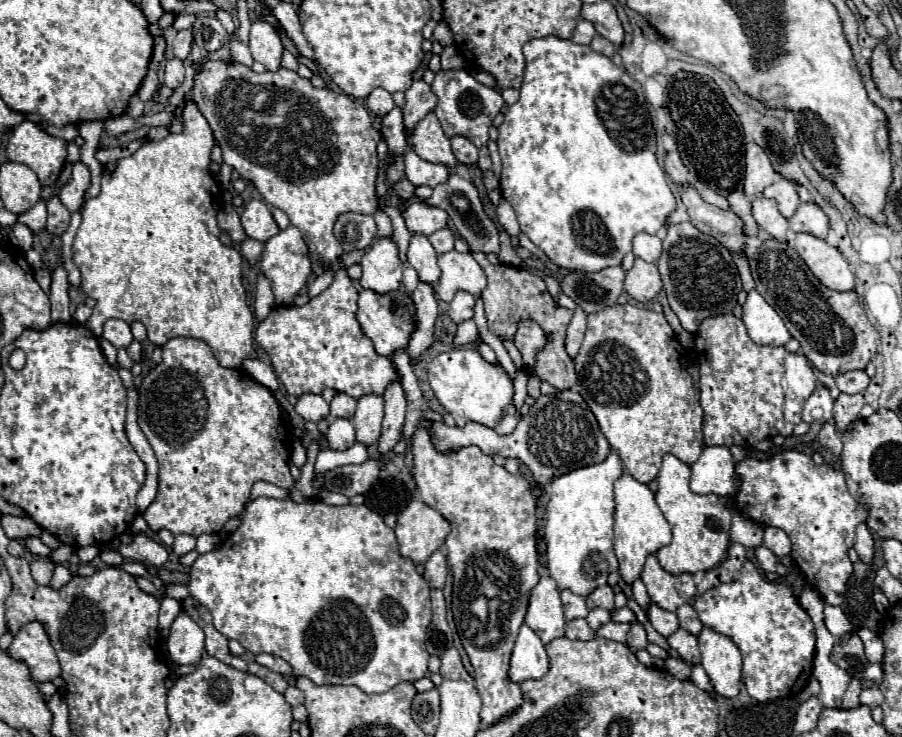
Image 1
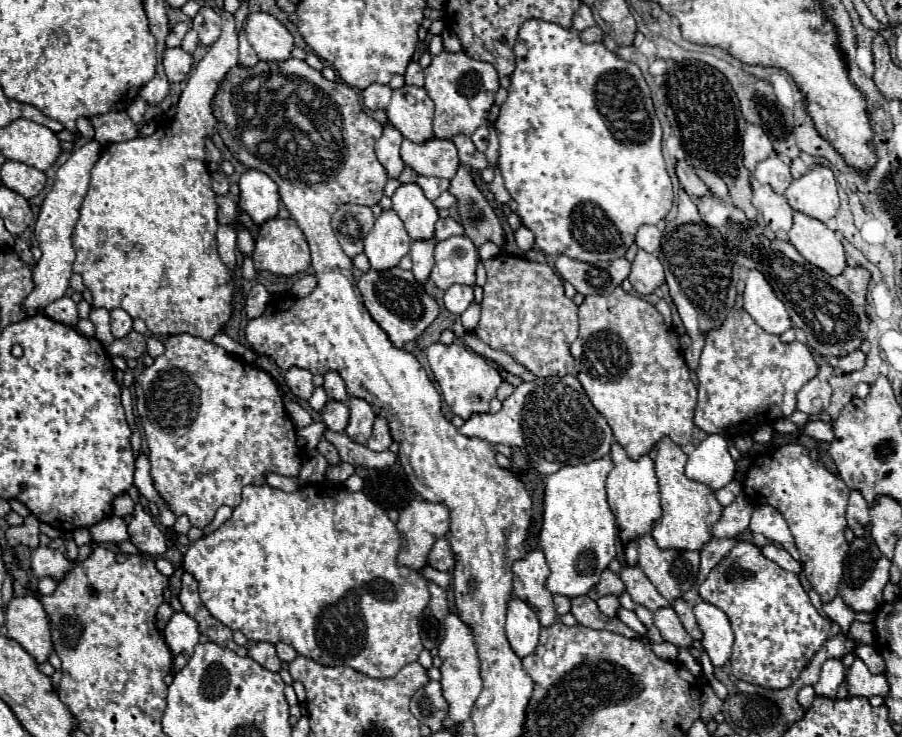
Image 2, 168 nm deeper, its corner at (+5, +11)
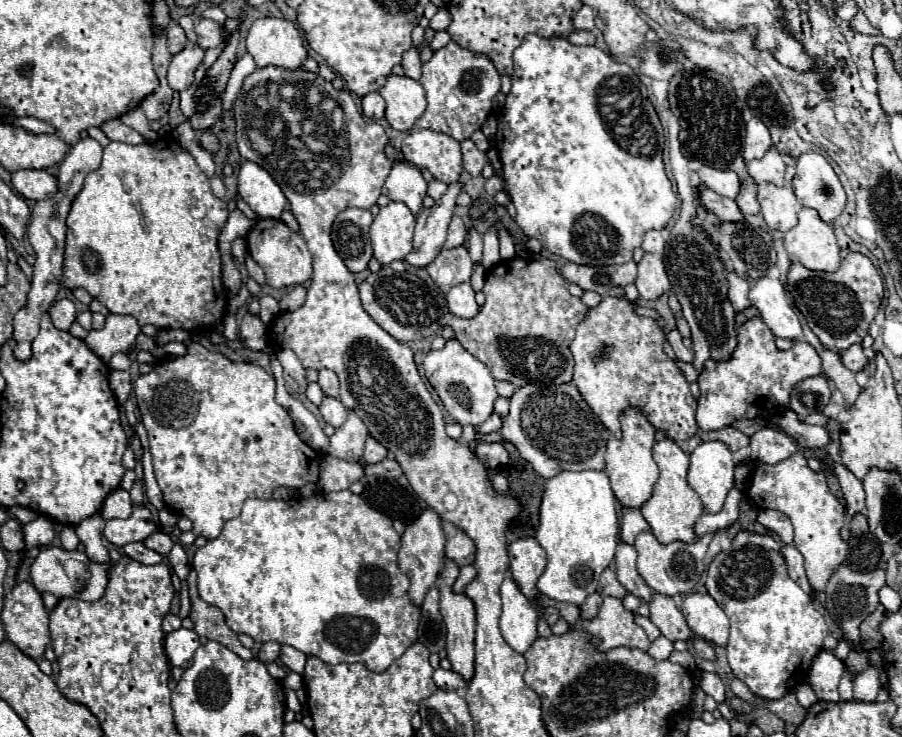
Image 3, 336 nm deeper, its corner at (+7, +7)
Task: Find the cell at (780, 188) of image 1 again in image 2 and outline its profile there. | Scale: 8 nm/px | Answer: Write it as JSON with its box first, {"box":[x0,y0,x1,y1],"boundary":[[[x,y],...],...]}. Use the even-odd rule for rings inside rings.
{"box":[753,156,793,194],"boundary":[[[773,156],[773,158],[767,158],[767,160],[759,162],[753,176],[761,184],[769,184],[779,194],[783,194],[793,180],[791,172],[789,172],[789,164],[785,164],[779,156]]]}

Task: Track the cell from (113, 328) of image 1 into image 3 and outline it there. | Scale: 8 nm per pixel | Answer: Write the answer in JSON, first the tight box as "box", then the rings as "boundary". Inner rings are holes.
{"box":[85,314,141,364],"boundary":[[[109,314],[101,330],[91,330],[85,338],[89,348],[109,364],[111,356],[117,352],[127,354],[135,348],[135,340],[141,334],[141,326],[133,316]]]}

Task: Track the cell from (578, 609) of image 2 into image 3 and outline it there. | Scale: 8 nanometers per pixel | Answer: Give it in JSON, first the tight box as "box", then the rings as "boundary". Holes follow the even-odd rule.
{"box":[581,594,603,618],"boundary":[[[591,594],[583,604],[581,604],[581,618],[593,618],[597,612],[599,612],[599,608],[601,608],[601,602],[603,602],[603,596],[601,594]]]}

